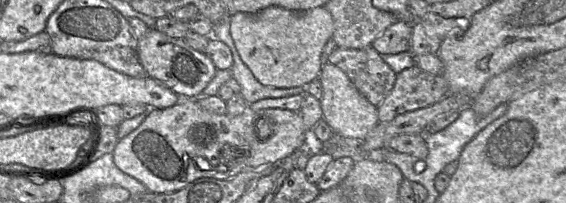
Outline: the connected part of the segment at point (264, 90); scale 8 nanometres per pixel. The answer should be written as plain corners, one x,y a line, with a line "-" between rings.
231,51
233,65
230,69
232,77
240,85
240,93
250,105
264,98
285,98
305,94
305,86
293,88
275,88
261,84
251,70
241,60
237,51

